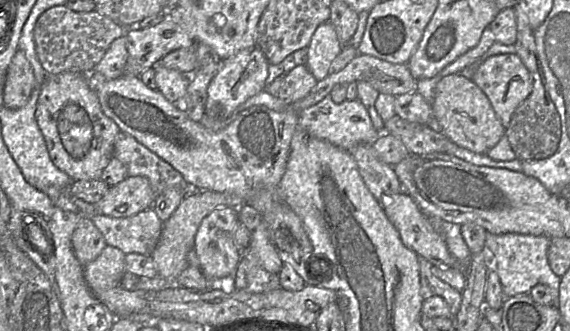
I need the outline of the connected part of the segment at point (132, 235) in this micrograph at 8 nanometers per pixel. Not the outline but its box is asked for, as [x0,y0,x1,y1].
[91,206,163,256]

